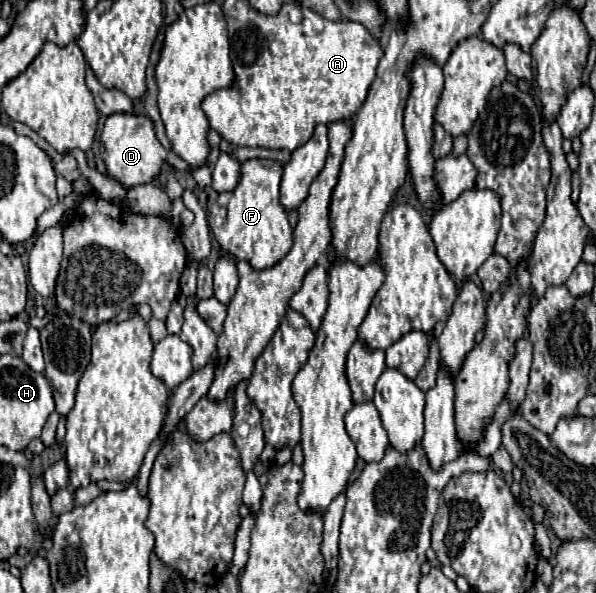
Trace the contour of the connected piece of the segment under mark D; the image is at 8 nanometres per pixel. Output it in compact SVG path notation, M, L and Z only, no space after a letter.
M113 114L107 118L103 132L101 132L101 158L105 162L107 174L113 180L117 180L125 190L151 184L159 176L165 160L177 170L191 172L183 159L172 150L167 152L159 144L159 140L155 138L153 122L145 116L135 116L135 114Z

